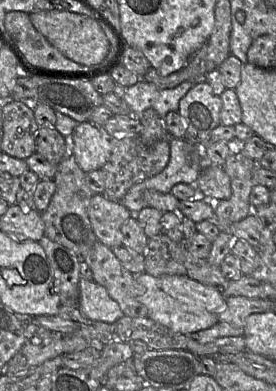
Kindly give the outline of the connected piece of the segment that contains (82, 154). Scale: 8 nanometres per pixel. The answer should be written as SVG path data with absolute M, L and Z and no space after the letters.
M81 122L69 140L69 151L83 172L100 170L111 155L111 137L90 122Z

